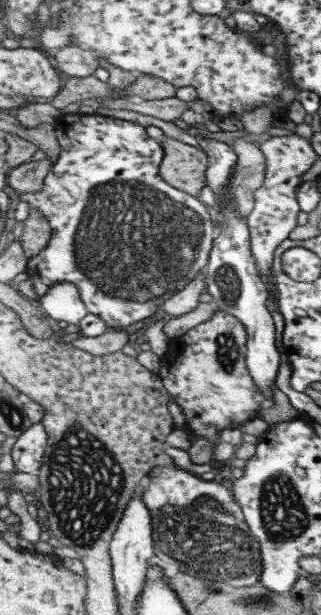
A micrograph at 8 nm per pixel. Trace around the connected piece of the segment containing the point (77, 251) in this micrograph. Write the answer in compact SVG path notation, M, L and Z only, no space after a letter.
M71 108L61 112L51 124L59 145L58 158L43 178L44 182L41 190L30 194L19 193L19 199L28 201L31 210L40 211L51 228L48 244L37 255L30 257L28 263L26 273L32 283L33 291L40 298L50 285L57 282L69 282L77 286L80 300L86 307L86 312L97 315L101 321L105 322L107 327L120 328L131 325L131 323L137 323L145 317L157 313L157 309L160 309L166 299L183 289L197 275L198 271L205 267L216 234L213 222L211 222L209 213L205 210L205 205L200 202L199 198L191 197L190 194L183 193L183 191L167 185L167 182L162 180L162 177L158 174L158 165L163 157L163 149L161 149L159 141L155 141L147 135L145 127L138 121L133 123L132 121L123 121L122 119L95 113L81 114Z

